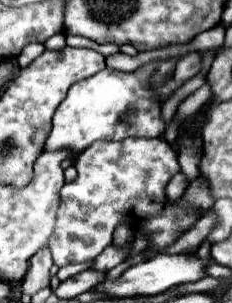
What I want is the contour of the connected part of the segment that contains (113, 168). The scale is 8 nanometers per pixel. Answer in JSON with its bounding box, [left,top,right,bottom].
[49,138,195,268]

